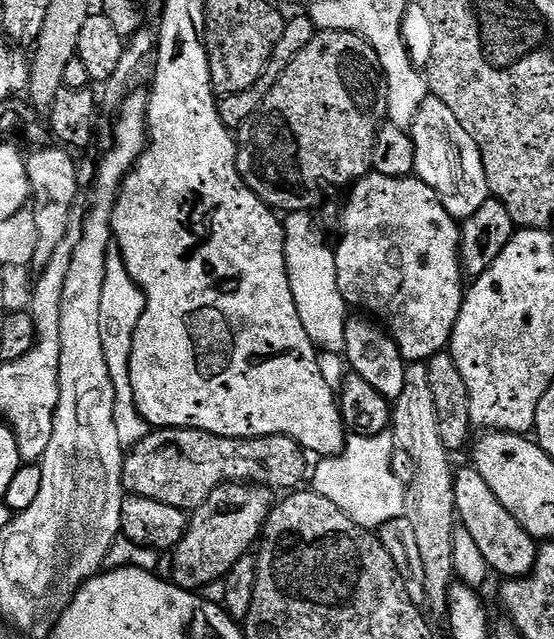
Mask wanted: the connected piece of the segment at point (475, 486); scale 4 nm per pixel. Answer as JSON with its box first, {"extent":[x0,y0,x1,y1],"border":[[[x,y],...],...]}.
{"extent":[454,467,537,579],"border":[[[474,467],[463,469],[459,474],[454,474],[455,487],[455,512],[462,528],[465,528],[477,541],[482,555],[487,560],[488,567],[495,573],[499,572],[503,579],[526,577],[536,567],[537,541],[521,527],[497,495],[485,483],[485,479],[479,470]]]}

